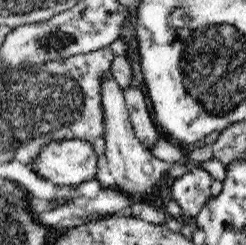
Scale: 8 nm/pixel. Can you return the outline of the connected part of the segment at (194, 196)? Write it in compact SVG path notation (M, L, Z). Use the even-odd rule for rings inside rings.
M202 168L190 170L172 181L171 199L174 199L180 205L188 218L194 218L210 199L212 180L210 174Z

